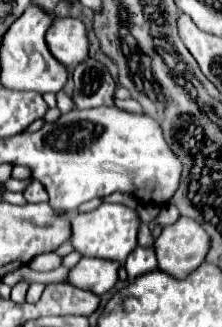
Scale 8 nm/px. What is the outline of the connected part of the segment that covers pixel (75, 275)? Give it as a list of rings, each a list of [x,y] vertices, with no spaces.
[[[81,258],[67,274],[65,282],[89,290],[93,294],[105,294],[117,282],[117,262],[99,258]]]

